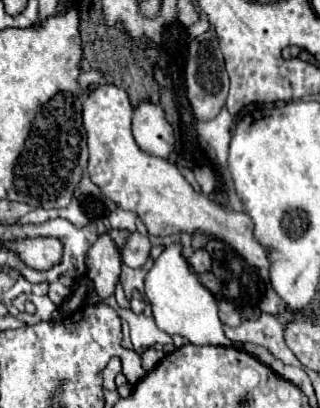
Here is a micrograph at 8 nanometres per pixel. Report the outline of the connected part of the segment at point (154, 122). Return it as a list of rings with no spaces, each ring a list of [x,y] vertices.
[[[142,102],[134,110],[132,134],[140,150],[150,156],[168,158],[174,150],[172,126],[166,122],[164,110],[158,104]]]

